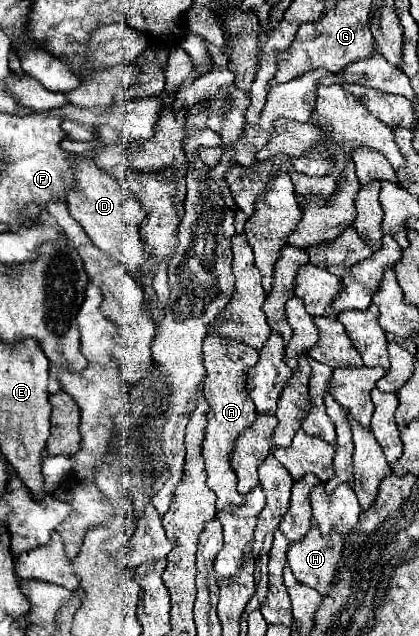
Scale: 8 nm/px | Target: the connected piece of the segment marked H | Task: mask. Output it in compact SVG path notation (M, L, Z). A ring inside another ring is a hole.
M313 525L309 535L301 543L291 543L287 551L287 561L299 583L319 591L327 597L335 585L337 563L341 559L343 539L337 531L331 531L329 541Z

